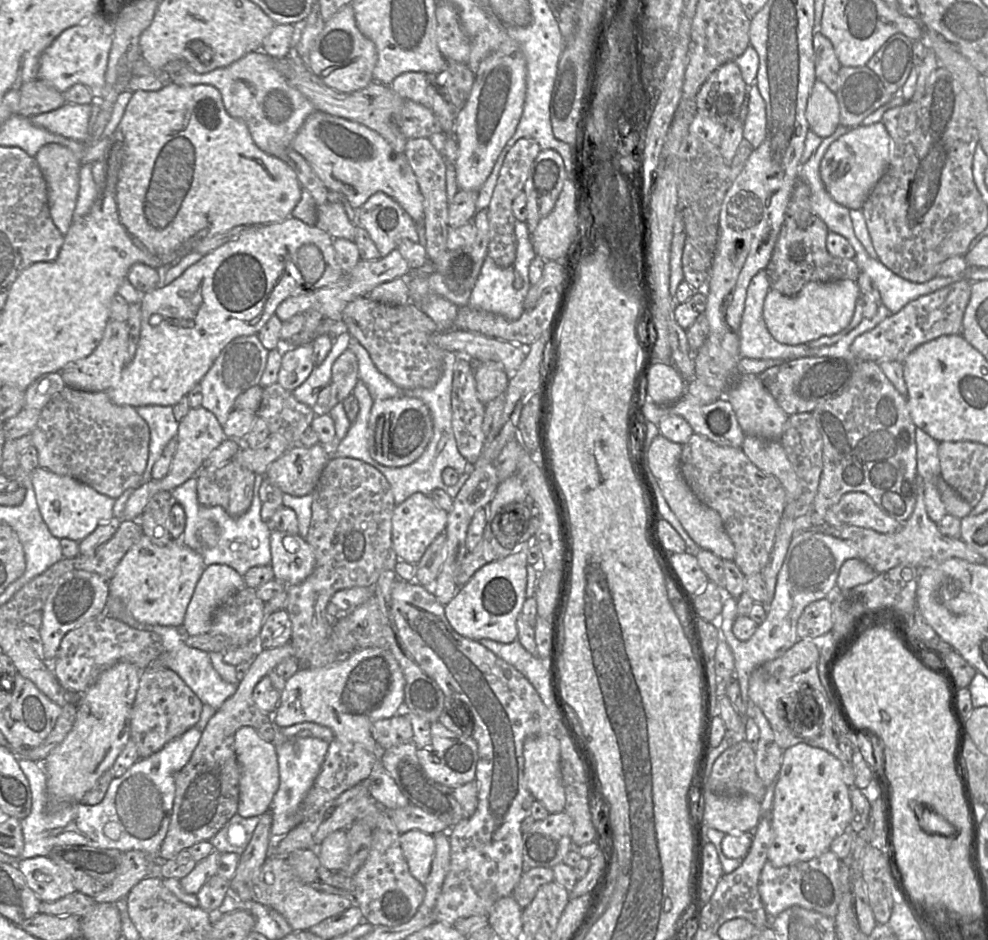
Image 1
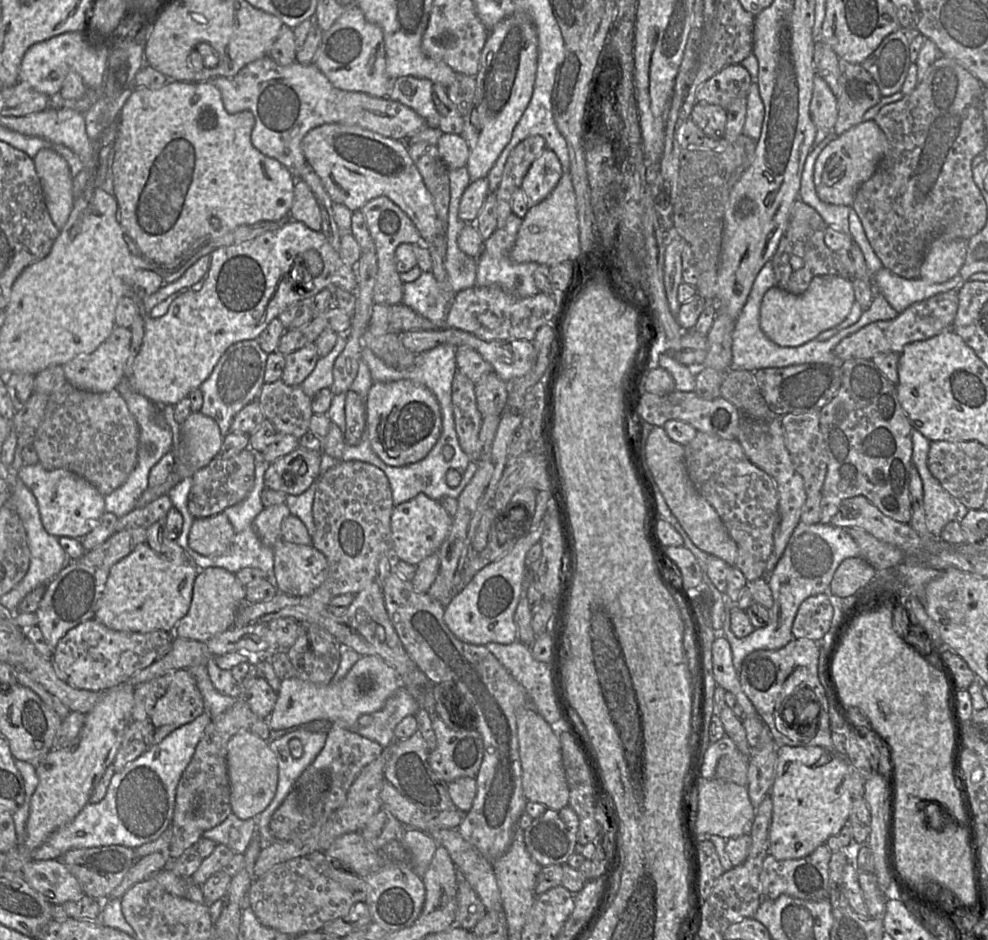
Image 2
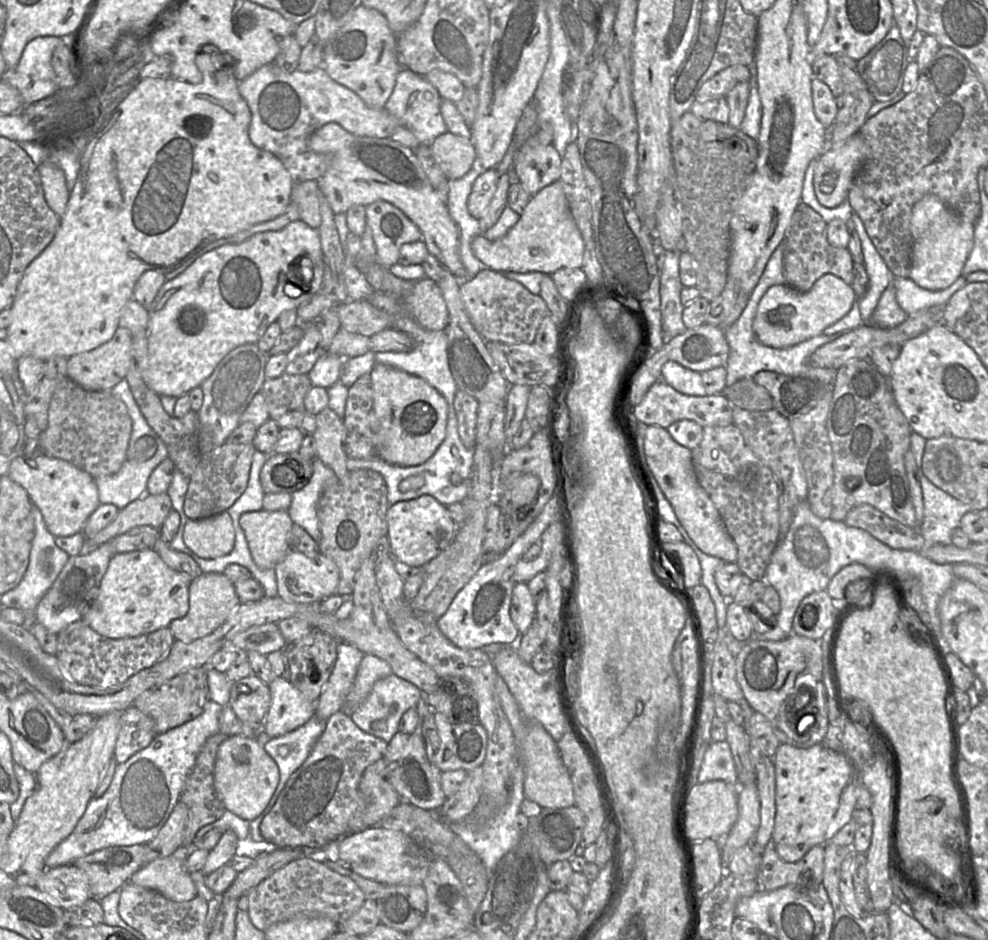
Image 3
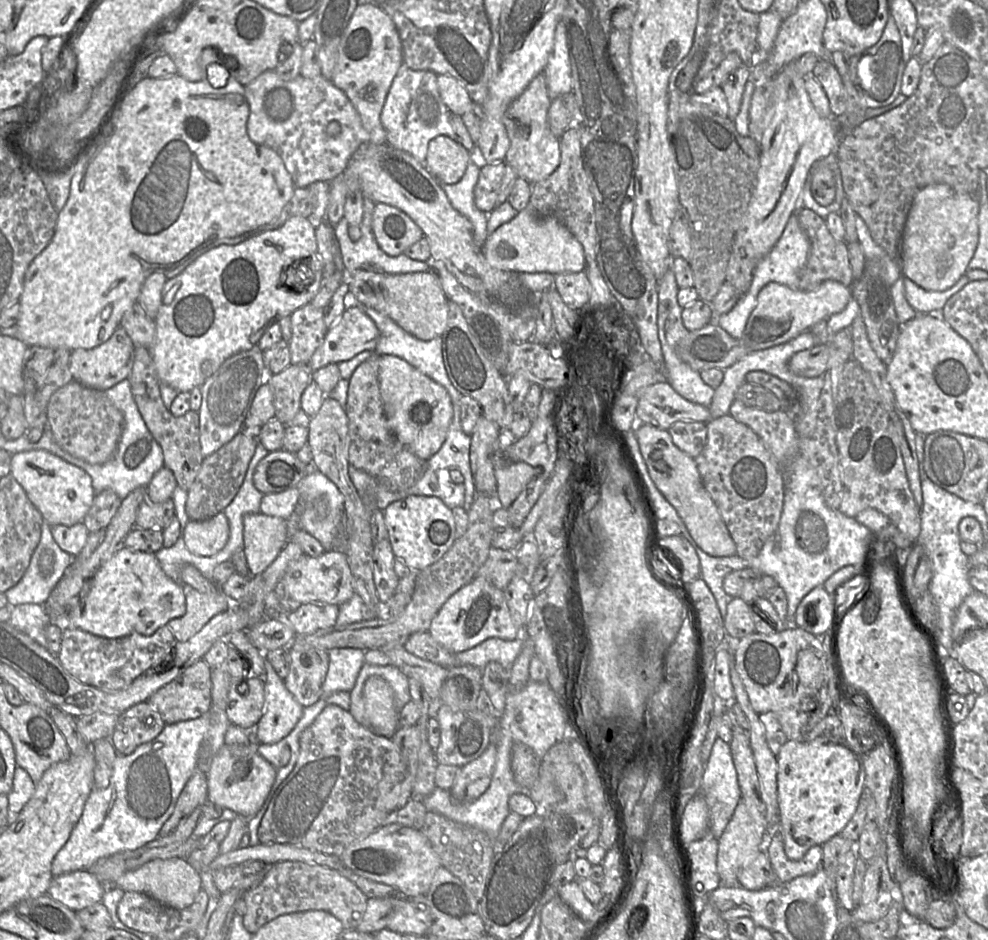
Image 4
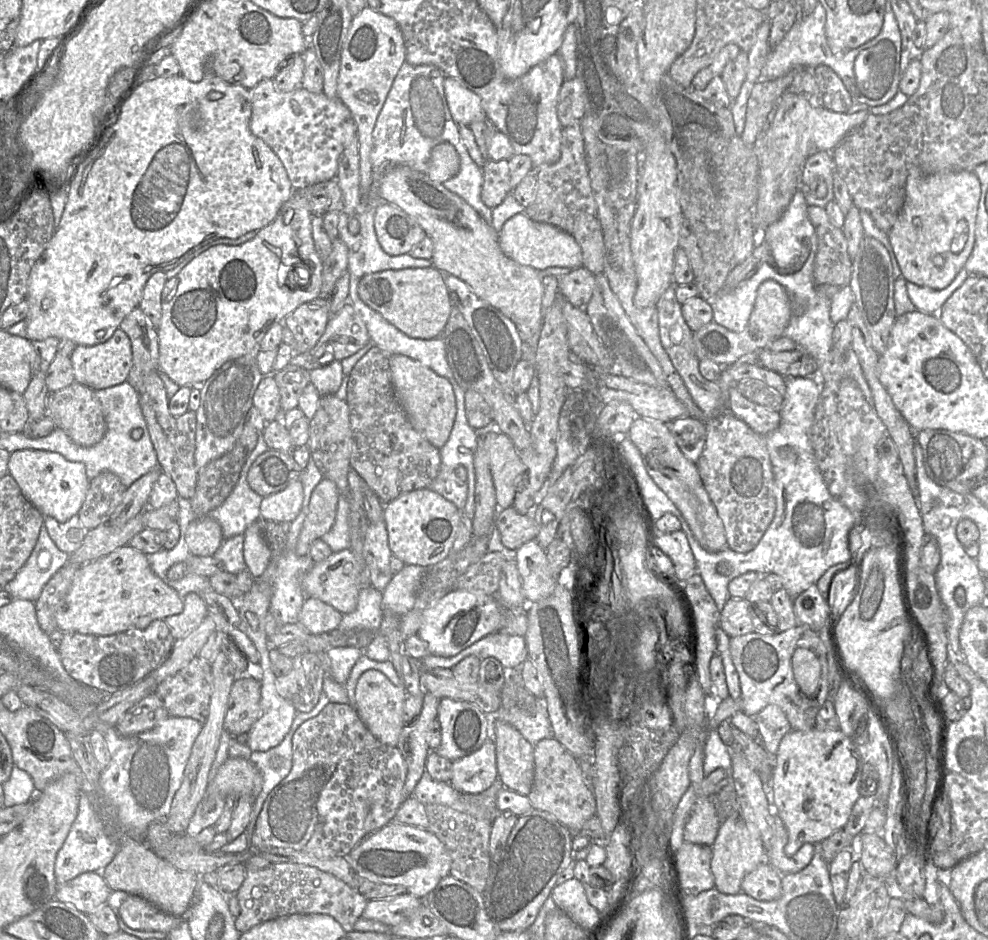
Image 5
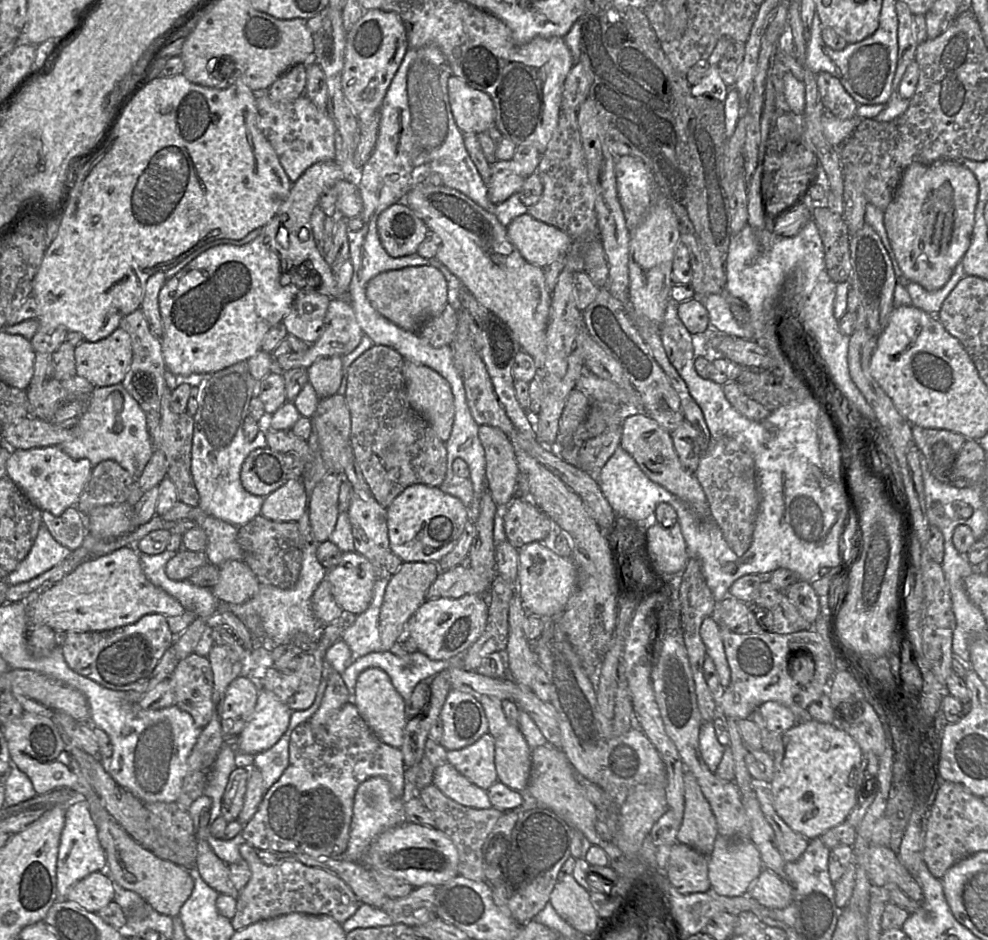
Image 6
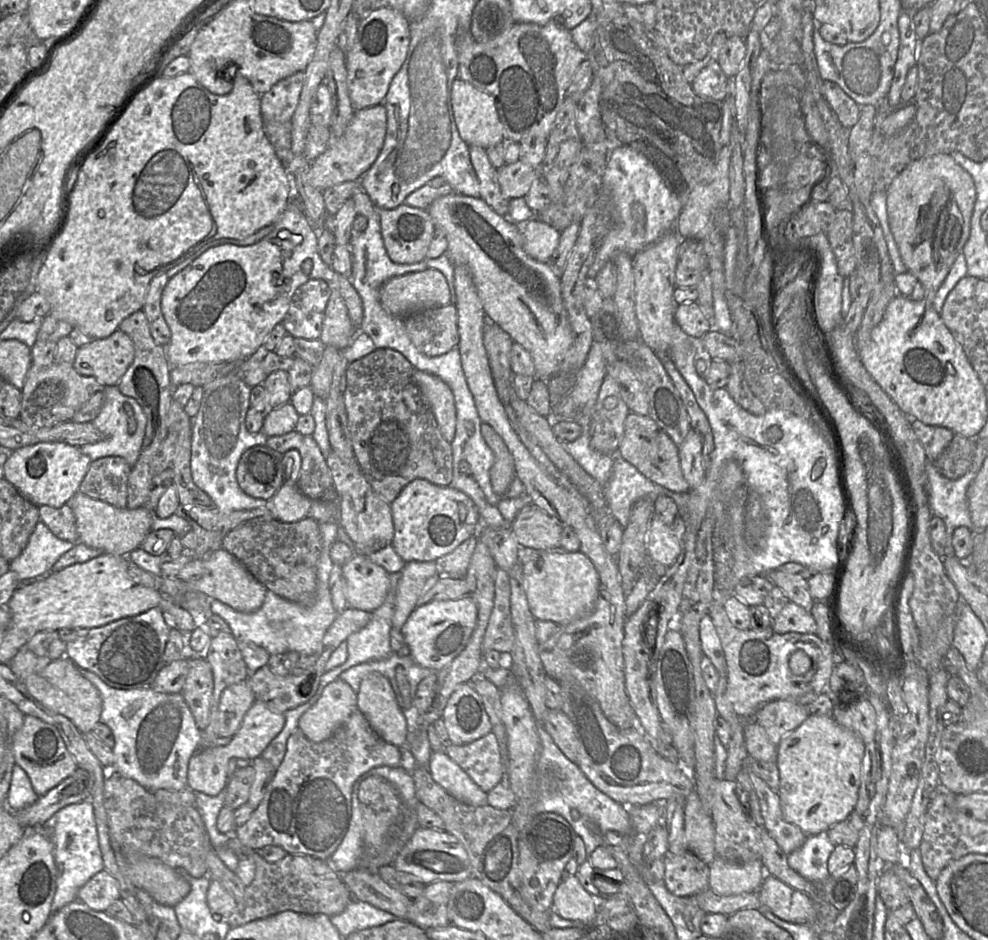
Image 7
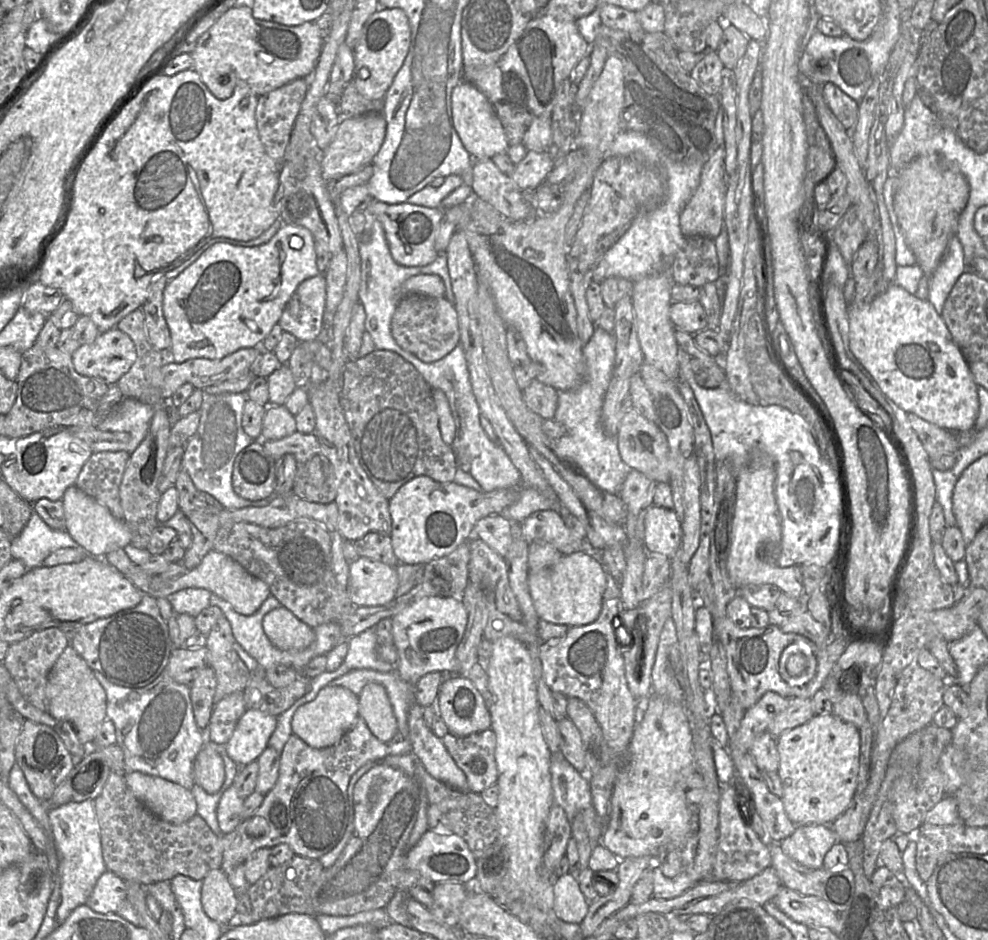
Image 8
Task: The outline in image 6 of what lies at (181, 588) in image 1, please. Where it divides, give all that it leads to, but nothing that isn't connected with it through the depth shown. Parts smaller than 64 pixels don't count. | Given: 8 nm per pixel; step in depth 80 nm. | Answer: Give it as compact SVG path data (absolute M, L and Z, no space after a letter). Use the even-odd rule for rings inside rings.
M133 546L82 563L26 603L29 627L46 625L54 631L101 632L136 623L147 614L181 616L186 611L178 600L147 579L140 553Z

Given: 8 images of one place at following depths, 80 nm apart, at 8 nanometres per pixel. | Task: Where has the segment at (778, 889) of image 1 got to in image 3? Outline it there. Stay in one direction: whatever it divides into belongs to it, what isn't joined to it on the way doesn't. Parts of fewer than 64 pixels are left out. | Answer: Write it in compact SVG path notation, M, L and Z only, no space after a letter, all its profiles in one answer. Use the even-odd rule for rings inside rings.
M772 839L763 850L757 883L761 890L773 891L785 886L809 890L823 882L825 845L816 845L798 862L786 862L778 855Z

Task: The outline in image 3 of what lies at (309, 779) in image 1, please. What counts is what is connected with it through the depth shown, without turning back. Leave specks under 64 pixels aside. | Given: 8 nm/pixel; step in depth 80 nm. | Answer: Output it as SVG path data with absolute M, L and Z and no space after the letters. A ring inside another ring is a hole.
M316 715L305 724L282 736L272 738L263 745L264 750L274 759L279 769L279 782L275 792L264 811L250 821L250 836L254 842L266 842L260 833L260 824L263 818L274 806L279 794L285 787L291 774L297 770L307 759L316 741L325 729L325 721ZM287 745L289 753L286 757L279 755L279 747Z

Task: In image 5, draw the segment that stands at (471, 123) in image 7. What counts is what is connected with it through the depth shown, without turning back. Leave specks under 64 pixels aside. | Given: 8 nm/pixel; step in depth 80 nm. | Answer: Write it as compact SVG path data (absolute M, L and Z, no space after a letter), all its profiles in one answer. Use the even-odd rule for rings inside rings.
M446 77L444 92L450 113L457 125L469 126L487 118L481 98L455 78Z

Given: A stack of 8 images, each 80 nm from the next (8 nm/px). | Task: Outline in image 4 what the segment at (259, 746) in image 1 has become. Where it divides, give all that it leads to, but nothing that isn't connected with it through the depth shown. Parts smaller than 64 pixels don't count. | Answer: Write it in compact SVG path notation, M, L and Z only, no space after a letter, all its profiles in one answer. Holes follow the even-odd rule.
M224 744L212 757L207 773L207 801L246 818L253 817L264 804L276 778L276 769L257 752L258 745Z

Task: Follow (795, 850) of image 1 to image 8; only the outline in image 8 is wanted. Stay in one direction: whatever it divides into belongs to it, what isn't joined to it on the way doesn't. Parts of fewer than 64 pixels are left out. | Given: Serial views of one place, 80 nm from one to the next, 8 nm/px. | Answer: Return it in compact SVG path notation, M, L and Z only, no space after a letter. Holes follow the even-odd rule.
M833 713L814 715L808 722L781 734L776 744L779 754L778 775L783 786L781 800L788 818L796 826L831 825L846 811L856 794L861 757L860 728Z

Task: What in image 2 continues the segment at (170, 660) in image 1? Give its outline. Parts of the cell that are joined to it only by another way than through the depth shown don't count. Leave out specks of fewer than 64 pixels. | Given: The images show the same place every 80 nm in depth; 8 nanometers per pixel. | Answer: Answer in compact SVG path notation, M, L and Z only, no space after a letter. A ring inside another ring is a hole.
M207 664L192 666L188 670L195 679L203 697L205 709L207 709L212 718L218 717L233 706L237 697L224 695L216 690L209 677Z

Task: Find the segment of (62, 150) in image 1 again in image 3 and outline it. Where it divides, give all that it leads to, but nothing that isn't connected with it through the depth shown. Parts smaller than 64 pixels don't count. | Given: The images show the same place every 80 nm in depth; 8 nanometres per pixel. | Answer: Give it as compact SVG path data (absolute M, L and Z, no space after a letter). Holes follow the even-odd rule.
M42 163L38 172L47 205L59 218L62 217L70 197L64 172L52 163Z

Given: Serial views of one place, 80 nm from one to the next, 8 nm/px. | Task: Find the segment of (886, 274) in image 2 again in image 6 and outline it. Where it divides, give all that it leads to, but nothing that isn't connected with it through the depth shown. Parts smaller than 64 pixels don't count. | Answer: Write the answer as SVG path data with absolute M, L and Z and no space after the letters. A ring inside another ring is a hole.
M961 261L955 267L948 282L937 291L927 291L923 287L921 289L917 283L910 283L904 277L898 278L898 283L906 286L913 306L928 314L938 315L945 299L964 276L966 274Z

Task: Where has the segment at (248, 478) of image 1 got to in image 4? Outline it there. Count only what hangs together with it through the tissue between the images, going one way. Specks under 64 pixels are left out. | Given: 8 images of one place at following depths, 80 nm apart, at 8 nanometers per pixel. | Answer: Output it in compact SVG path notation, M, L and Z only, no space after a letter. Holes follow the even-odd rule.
M238 433L230 442L210 456L203 458L200 470L188 490L186 513L190 520L207 520L223 510L238 493L255 453L258 440Z

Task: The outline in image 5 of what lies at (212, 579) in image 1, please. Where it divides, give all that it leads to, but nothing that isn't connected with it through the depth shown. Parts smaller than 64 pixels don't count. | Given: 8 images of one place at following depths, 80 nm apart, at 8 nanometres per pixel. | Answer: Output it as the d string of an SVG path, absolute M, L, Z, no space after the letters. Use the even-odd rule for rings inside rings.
M189 593L184 598L182 613L165 618L174 640L182 639L197 629L209 615L205 601L196 593Z

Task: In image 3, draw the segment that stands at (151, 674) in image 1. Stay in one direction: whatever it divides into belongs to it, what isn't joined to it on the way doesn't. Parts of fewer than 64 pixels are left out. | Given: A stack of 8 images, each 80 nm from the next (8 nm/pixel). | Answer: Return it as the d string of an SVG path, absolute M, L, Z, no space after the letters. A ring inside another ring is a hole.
M207 668L186 670L174 678L143 692L133 703L138 710L153 719L158 734L178 727L199 716L210 700Z

